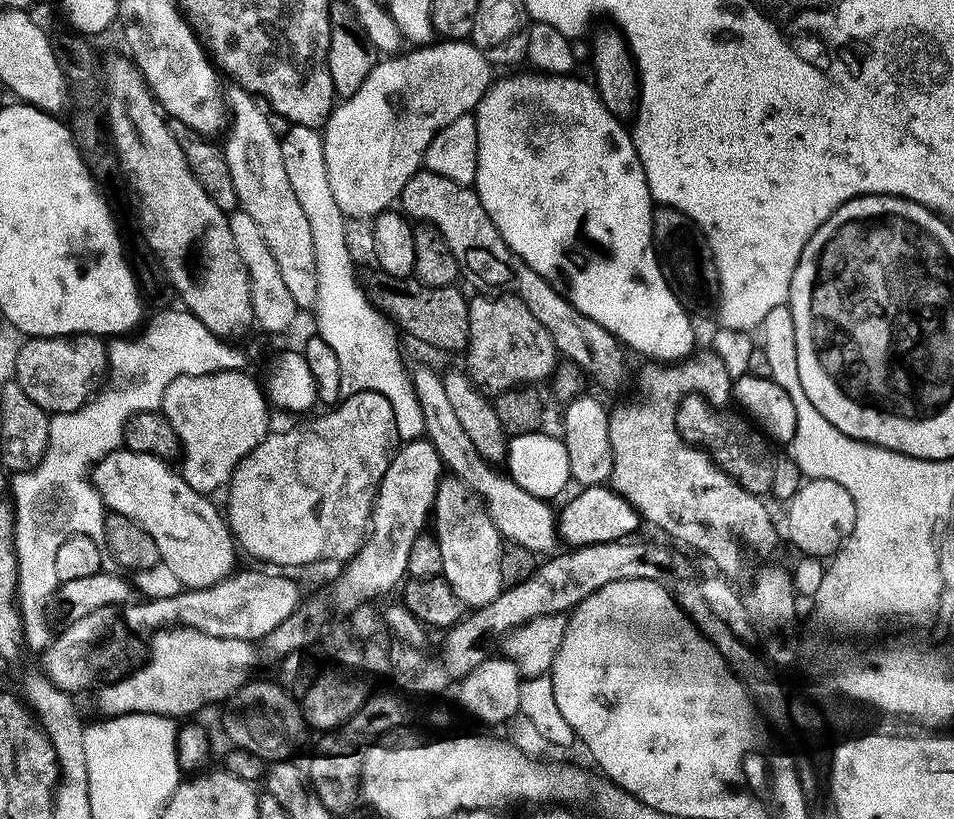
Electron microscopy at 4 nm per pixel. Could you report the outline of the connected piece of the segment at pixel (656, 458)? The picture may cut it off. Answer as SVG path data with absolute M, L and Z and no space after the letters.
M711 350L697 351L675 362L648 362L636 380L641 400L628 400L608 413L609 442L612 451L612 475L610 487L640 515L641 521L661 528L668 536L673 536L685 549L693 548L701 552L715 571L725 580L747 581L748 560L744 557L744 544L760 556L768 556L776 548L780 536L776 533L776 524L768 513L761 497L747 492L731 480L702 448L687 444L676 429L676 407L684 396L702 396L713 408L724 408L732 400L733 377L728 375L726 366Z

